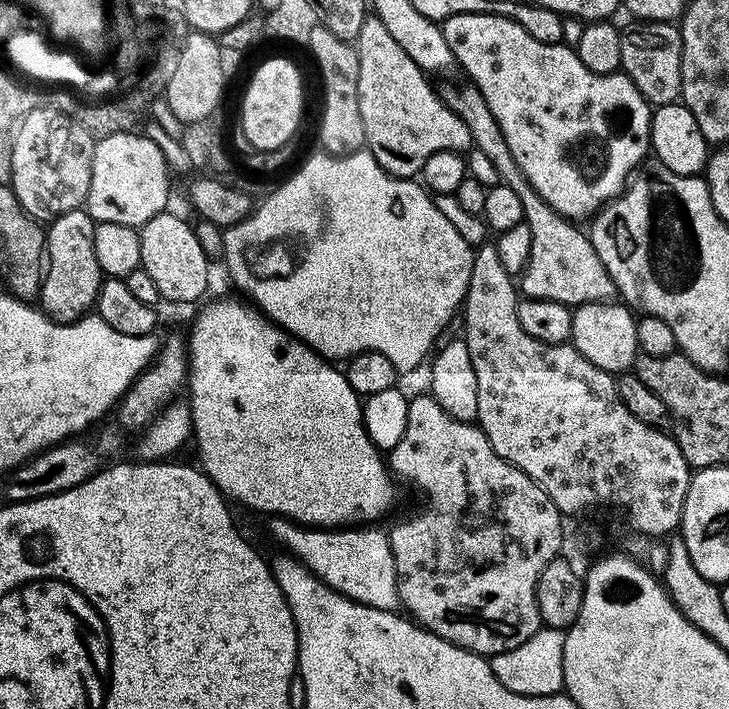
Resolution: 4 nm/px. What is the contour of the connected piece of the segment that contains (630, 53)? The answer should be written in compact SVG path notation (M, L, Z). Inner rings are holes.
M637 20L623 25L620 71L638 86L649 105L675 104L682 90L682 38L675 23L666 20Z

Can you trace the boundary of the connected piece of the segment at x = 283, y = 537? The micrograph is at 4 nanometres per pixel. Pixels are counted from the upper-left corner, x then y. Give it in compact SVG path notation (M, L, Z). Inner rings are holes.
M284 518L272 528L272 532L281 540L283 547L297 556L323 584L330 586L334 591L350 598L359 604L371 608L381 608L387 612L401 607L398 586L396 585L396 556L390 550L390 542L383 531L379 532L376 526L337 526L322 528L319 526L305 526L299 522Z

